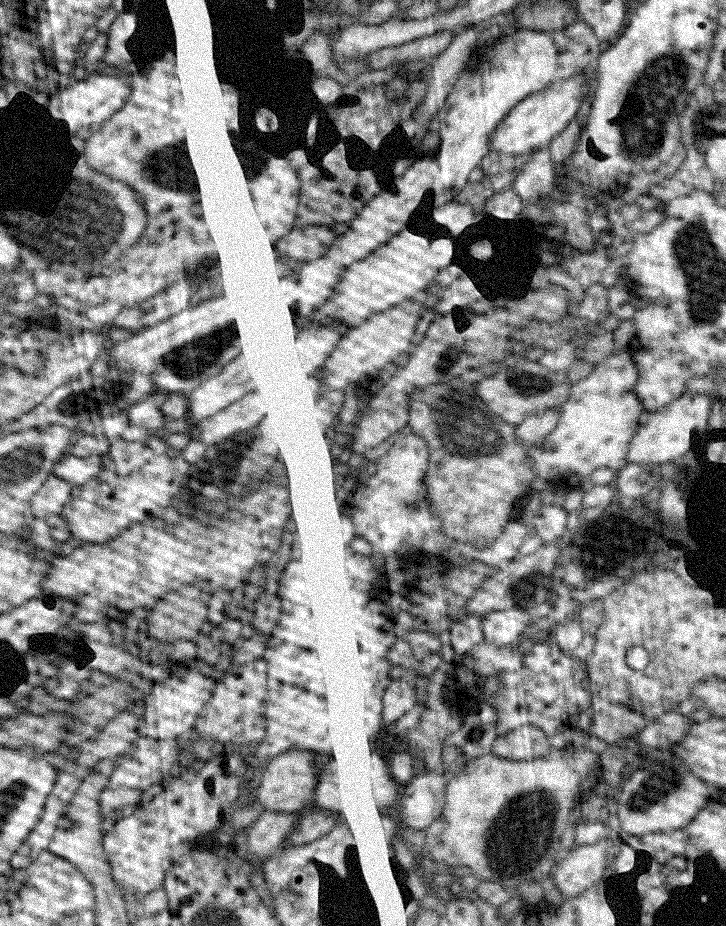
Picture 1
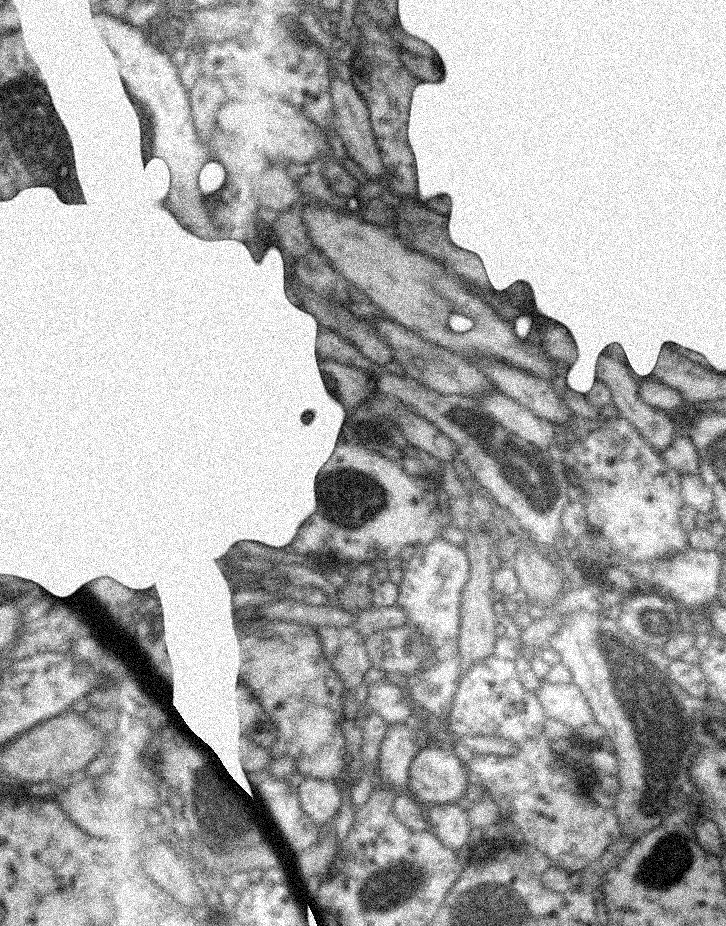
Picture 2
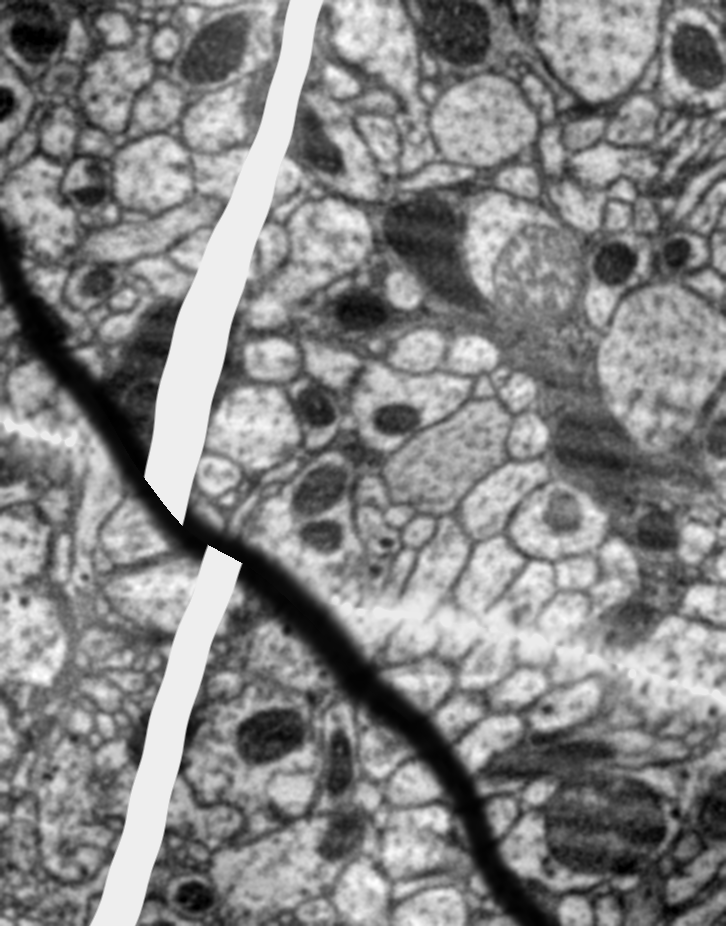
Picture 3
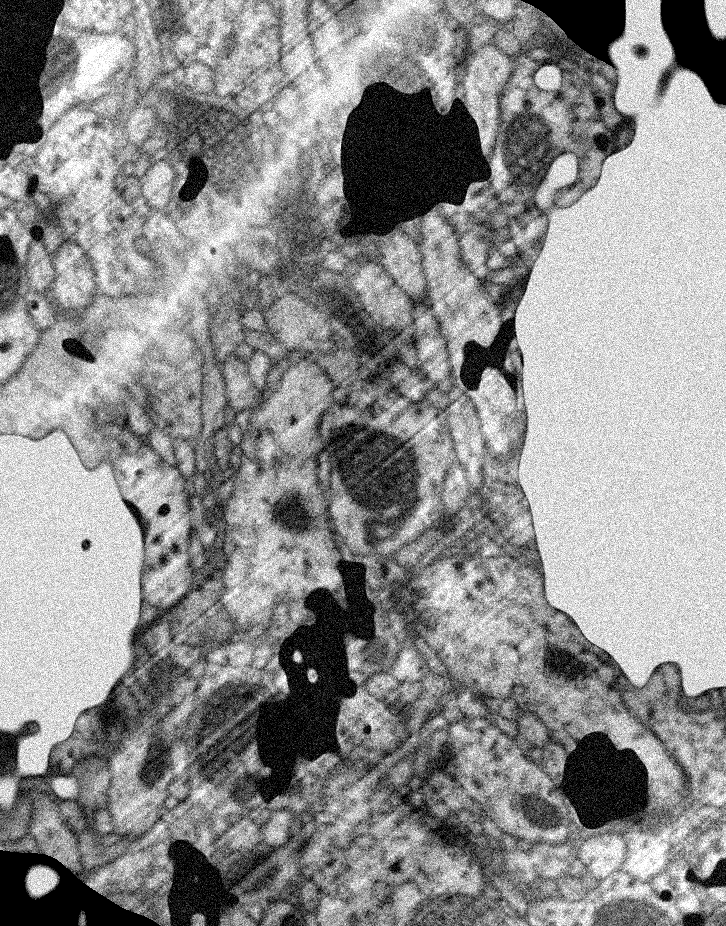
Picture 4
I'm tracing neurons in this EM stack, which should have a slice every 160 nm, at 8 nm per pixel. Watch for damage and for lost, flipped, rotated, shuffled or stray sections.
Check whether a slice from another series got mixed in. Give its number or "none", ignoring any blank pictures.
3

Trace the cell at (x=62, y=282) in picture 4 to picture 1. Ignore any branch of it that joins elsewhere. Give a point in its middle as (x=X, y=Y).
(x=286, y=787)

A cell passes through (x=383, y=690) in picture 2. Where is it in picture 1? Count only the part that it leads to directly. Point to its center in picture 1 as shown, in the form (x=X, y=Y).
(x=399, y=697)

